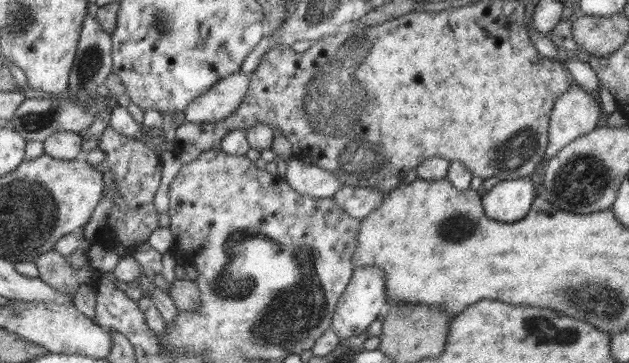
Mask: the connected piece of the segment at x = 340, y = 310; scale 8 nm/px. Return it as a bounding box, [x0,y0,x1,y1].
[331,265,387,339]

